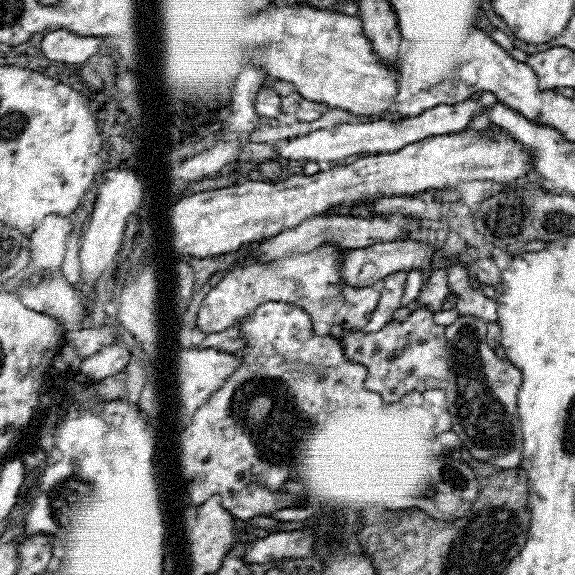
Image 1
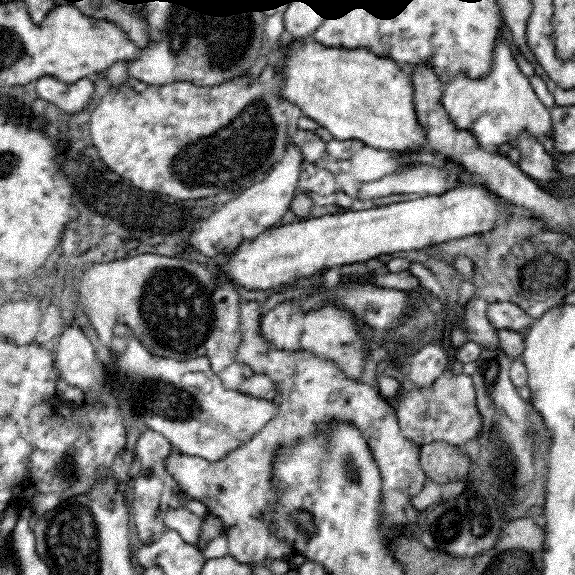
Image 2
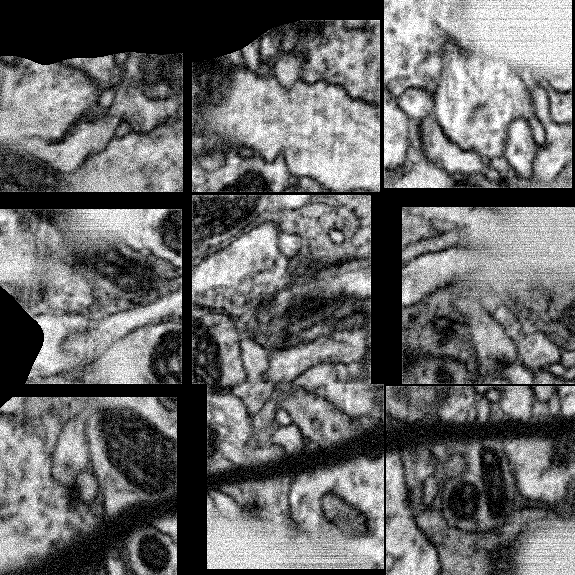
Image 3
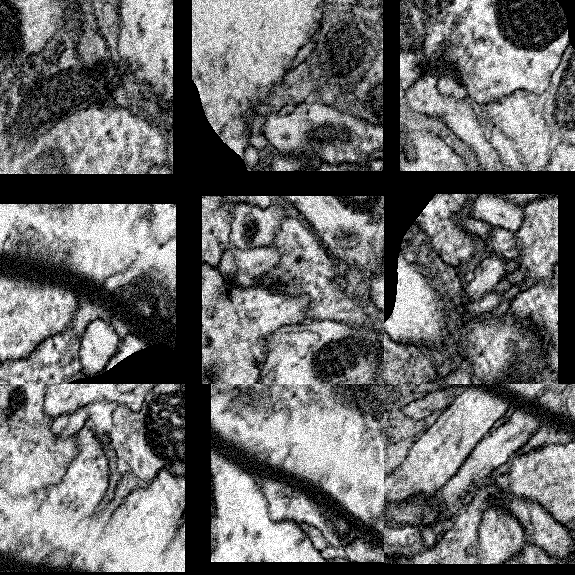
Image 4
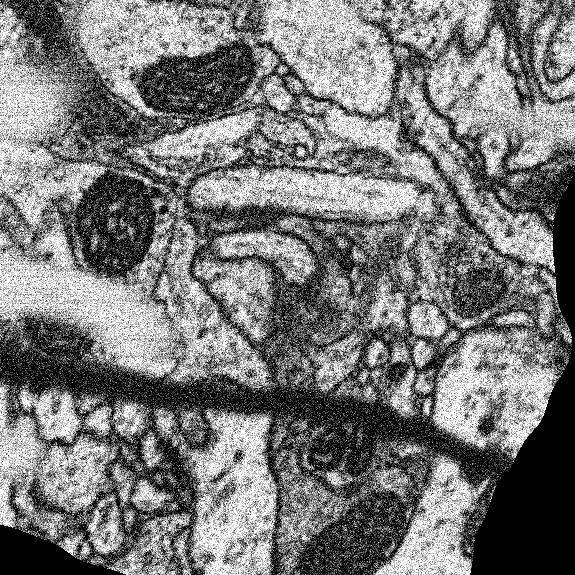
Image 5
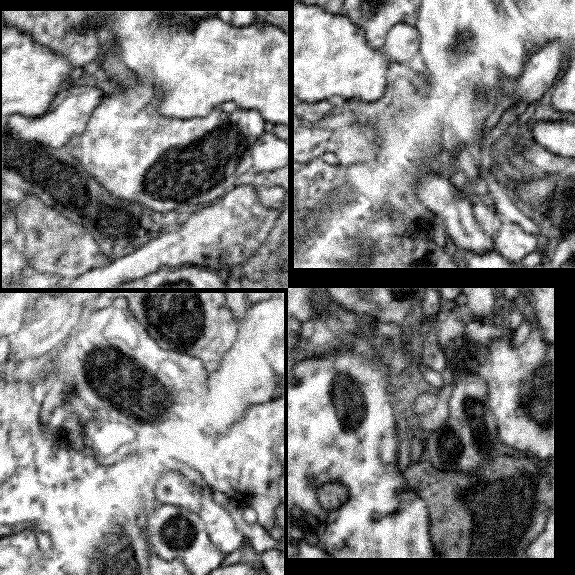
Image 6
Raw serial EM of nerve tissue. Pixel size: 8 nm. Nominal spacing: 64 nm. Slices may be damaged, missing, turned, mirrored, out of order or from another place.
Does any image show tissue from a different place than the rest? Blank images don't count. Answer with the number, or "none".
none

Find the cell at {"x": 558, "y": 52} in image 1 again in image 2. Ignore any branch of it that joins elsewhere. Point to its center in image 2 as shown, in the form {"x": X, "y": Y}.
{"x": 574, "y": 127}

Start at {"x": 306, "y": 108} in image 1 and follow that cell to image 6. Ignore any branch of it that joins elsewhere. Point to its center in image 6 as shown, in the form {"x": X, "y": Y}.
{"x": 310, "y": 112}

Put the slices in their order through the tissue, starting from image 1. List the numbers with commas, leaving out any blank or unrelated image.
1, 4, 2, 5, 3, 6

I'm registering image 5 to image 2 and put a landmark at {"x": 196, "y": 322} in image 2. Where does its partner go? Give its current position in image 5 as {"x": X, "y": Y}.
{"x": 128, "y": 242}

